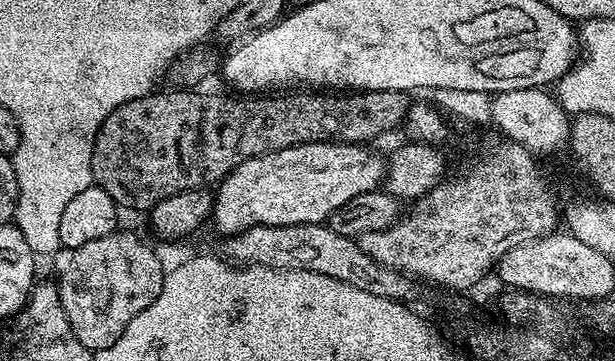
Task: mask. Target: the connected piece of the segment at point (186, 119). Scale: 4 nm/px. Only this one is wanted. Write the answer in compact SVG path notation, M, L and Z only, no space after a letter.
M174 90L178 92L154 92L151 96L135 95L133 100L126 100L124 106L114 108L112 114L108 114L108 118L104 118L104 122L100 126L100 130L94 139L94 149L92 150L92 174L94 175L94 184L99 188L108 190L108 194L112 194L112 198L118 203L119 209L126 208L143 208L149 210L155 208L160 202L164 202L164 198L172 198L181 192L187 192L193 188L204 188L207 186L217 185L232 170L236 170L236 166L240 166L240 162L248 162L248 158L256 158L263 156L269 152L276 150L284 150L292 146L300 146L301 144L315 144L318 140L327 142L341 142L343 144L365 144L369 145L370 140L374 140L377 136L382 136L385 132L390 132L398 123L405 121L409 117L412 107L412 100L405 92L360 92L357 90L346 94L311 94L306 90L298 90L293 94L258 94L253 98L243 98L238 94L229 94L230 96L209 96L206 92L198 92L202 90Z

